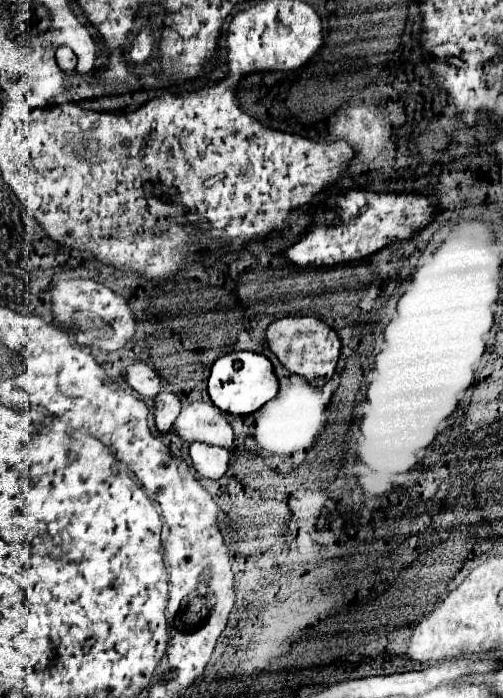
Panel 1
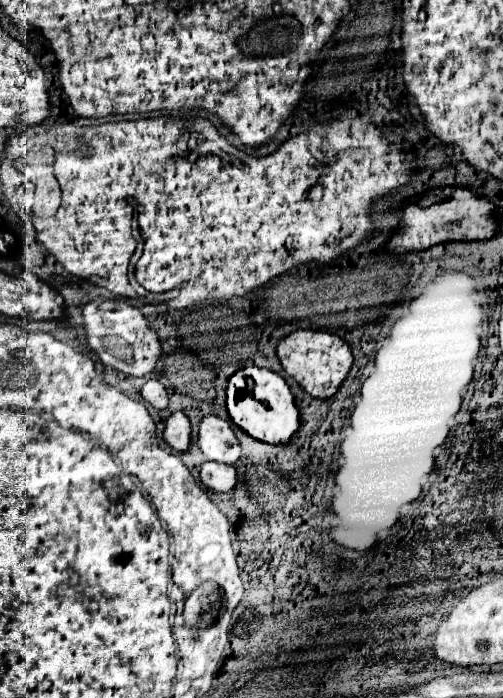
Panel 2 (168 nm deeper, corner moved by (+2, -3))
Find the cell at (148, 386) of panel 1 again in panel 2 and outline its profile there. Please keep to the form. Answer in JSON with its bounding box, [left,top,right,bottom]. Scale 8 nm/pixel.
[140,380,168,410]

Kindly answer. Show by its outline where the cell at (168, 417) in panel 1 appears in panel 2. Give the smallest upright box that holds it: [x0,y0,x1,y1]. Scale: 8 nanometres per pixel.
[164,412,190,450]

